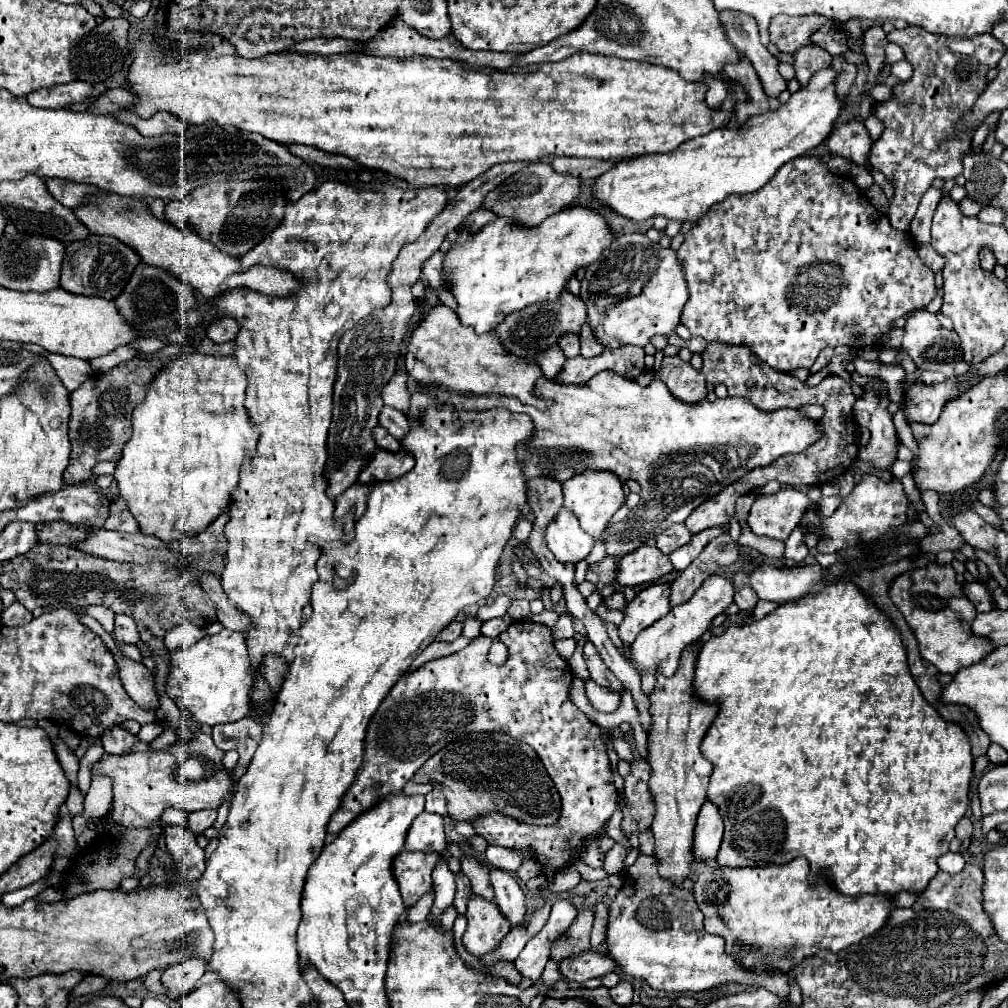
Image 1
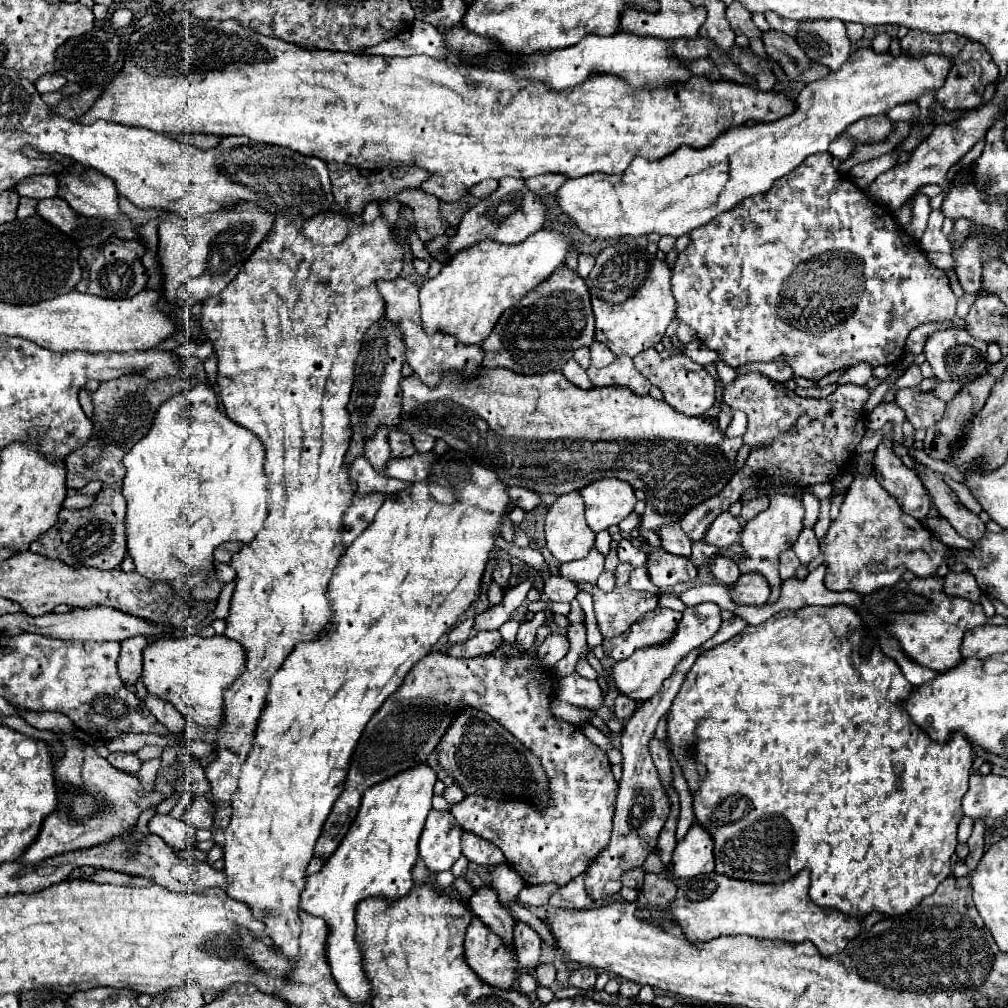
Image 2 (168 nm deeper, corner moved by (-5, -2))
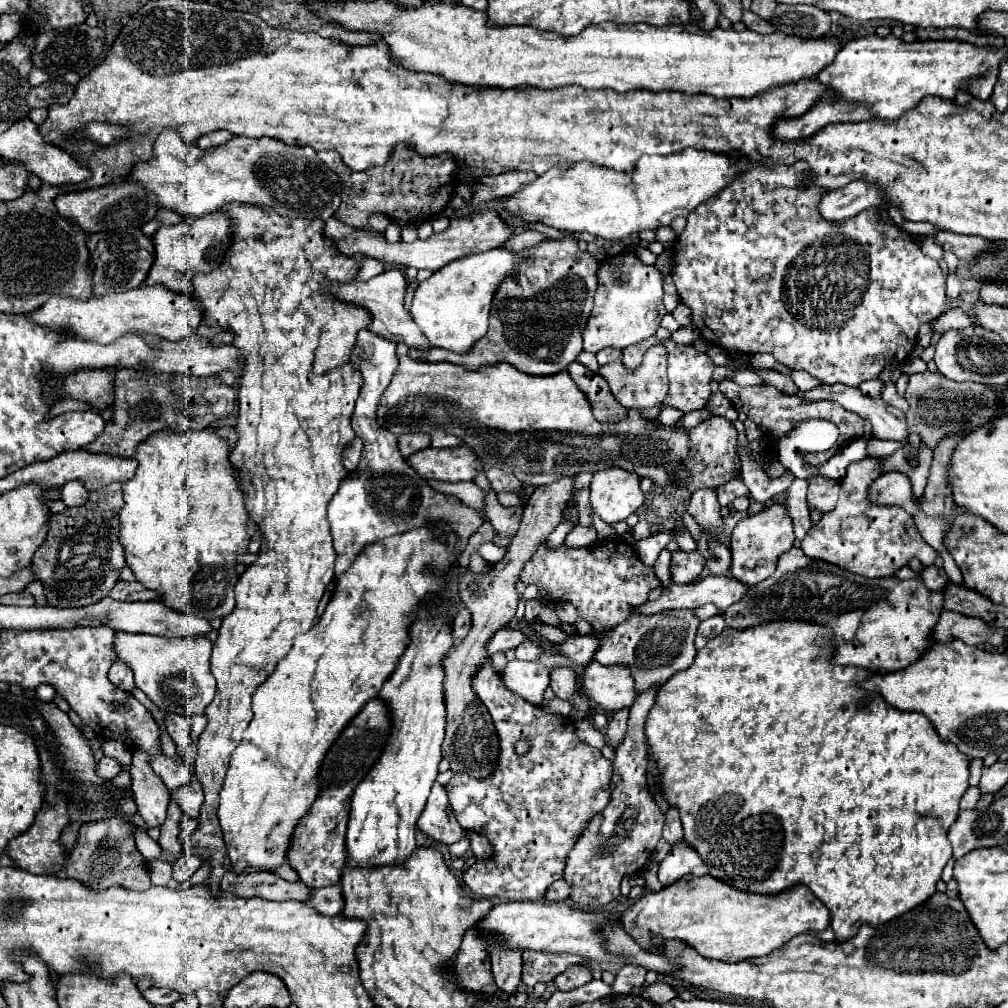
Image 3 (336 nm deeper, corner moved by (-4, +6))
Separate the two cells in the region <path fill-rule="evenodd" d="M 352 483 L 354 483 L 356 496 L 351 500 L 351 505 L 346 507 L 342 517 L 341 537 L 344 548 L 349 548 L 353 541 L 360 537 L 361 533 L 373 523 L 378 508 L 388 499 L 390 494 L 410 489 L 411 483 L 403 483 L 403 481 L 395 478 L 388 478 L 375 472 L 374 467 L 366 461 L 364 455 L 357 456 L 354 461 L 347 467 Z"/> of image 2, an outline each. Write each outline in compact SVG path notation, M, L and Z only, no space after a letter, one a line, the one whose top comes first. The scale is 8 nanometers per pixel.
M364 455L354 458L347 468L351 481L354 483L356 496L365 496L372 492L390 495L412 487L411 483L403 483L395 478L379 475L369 461L366 461Z
M372 492L353 497L342 517L341 537L344 548L349 548L373 523L378 508L383 506L388 496L386 493Z

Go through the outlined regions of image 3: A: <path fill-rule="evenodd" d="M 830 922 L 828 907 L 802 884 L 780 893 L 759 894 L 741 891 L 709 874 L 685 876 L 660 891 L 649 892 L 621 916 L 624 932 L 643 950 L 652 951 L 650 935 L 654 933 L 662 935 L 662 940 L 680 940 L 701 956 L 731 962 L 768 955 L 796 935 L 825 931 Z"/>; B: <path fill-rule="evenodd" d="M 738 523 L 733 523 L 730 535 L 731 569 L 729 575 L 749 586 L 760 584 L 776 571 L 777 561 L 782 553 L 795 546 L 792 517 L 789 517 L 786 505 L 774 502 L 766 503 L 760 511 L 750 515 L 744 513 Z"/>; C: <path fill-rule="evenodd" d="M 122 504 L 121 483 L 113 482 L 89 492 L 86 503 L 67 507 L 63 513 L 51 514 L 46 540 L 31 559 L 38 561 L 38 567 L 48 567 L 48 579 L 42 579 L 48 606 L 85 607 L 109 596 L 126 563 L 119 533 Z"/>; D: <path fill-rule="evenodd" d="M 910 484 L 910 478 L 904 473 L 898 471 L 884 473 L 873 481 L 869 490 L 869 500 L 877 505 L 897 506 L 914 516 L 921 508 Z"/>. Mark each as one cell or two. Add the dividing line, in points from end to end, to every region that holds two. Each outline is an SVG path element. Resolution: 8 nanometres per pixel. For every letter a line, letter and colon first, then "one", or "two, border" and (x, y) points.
A: one
B: one
C: one
D: one

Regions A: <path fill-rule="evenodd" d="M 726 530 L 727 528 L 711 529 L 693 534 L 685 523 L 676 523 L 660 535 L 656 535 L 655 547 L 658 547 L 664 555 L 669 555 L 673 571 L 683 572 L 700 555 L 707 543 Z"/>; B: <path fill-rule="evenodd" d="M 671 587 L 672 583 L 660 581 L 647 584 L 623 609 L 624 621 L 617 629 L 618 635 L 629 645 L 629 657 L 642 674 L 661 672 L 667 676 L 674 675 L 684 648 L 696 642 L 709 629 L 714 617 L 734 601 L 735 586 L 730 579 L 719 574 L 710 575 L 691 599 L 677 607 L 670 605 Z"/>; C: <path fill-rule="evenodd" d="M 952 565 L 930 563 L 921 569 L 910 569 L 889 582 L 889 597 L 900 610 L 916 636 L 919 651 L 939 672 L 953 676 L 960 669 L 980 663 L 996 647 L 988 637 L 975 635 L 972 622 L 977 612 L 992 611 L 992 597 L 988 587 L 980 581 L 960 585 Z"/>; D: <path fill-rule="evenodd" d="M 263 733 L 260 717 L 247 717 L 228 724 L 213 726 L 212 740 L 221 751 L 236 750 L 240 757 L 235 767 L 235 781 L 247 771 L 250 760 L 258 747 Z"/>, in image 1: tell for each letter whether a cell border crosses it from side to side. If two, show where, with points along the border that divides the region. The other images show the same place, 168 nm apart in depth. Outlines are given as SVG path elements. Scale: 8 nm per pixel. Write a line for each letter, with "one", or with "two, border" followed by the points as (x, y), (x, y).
A: two, border (692, 533), (691, 538), (685, 544), (668, 554)
B: two, border (671, 607), (666, 614), (644, 628), (629, 645)
C: two, border (963, 585), (963, 592), (977, 611)
D: one

